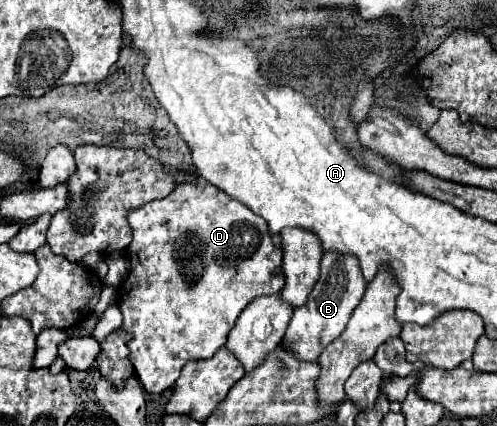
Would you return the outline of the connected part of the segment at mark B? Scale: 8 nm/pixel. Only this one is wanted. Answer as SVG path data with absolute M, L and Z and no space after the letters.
M323 255L321 277L315 283L307 303L293 311L281 347L291 351L293 357L299 361L305 363L317 361L321 351L343 333L363 293L365 293L365 281L361 279L361 271L357 271L357 259L349 259L349 255Z

